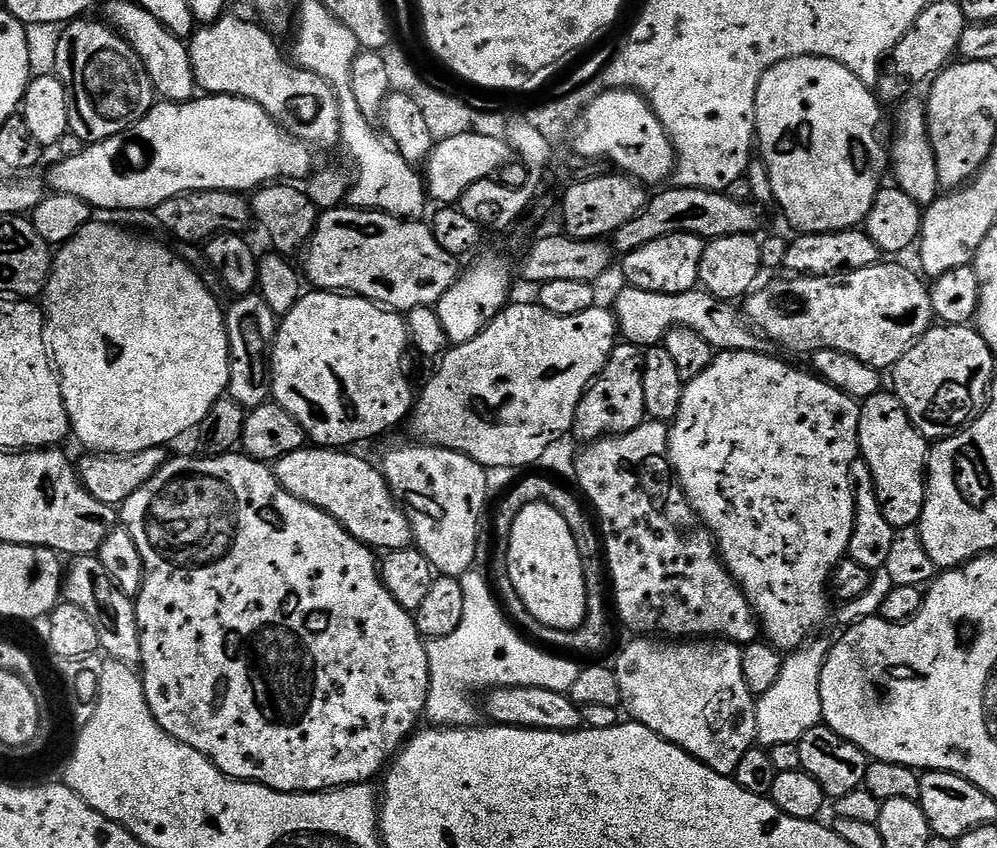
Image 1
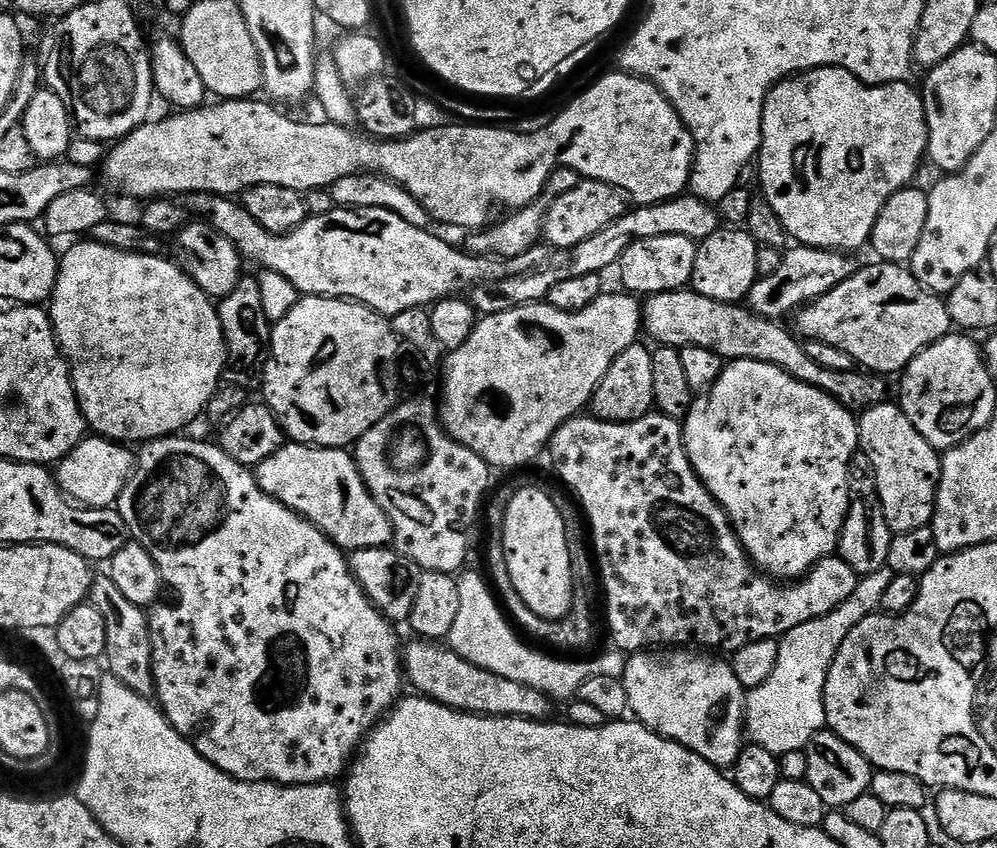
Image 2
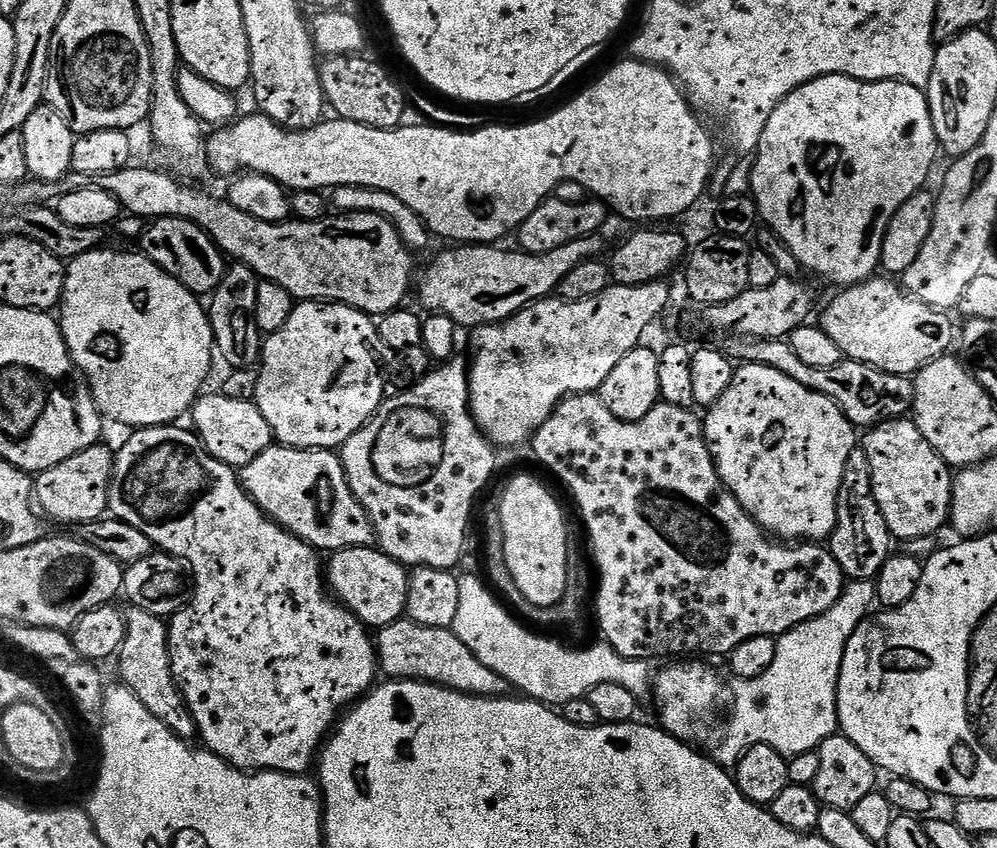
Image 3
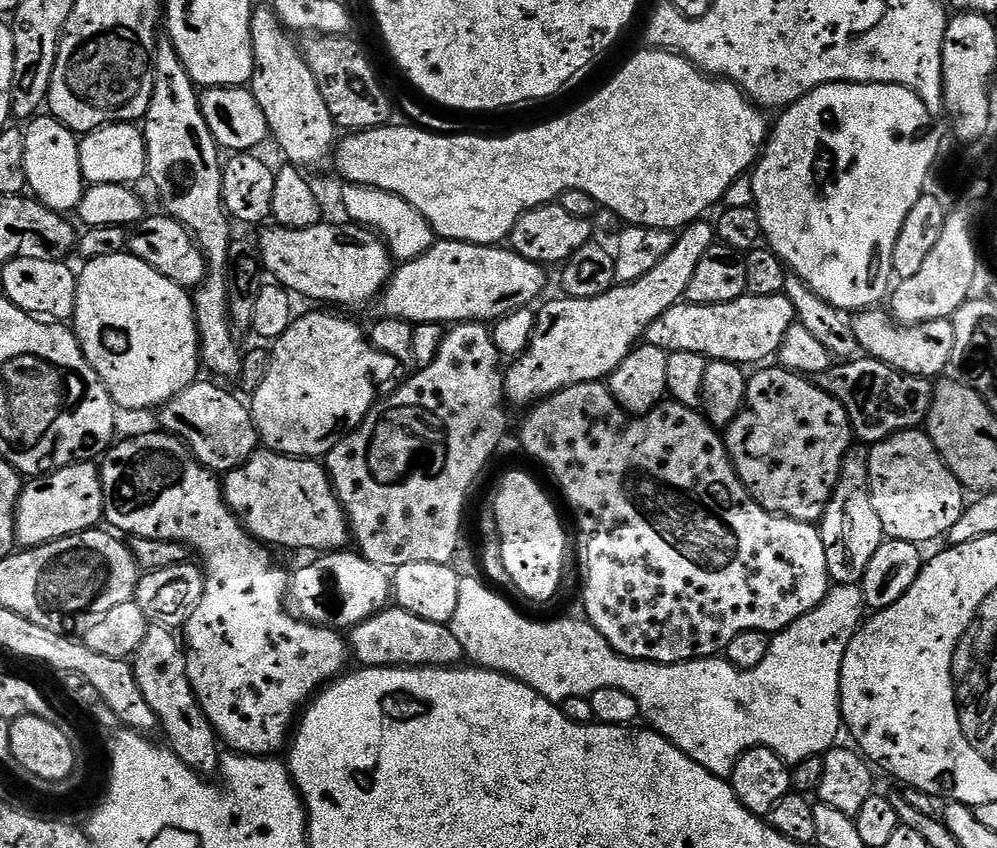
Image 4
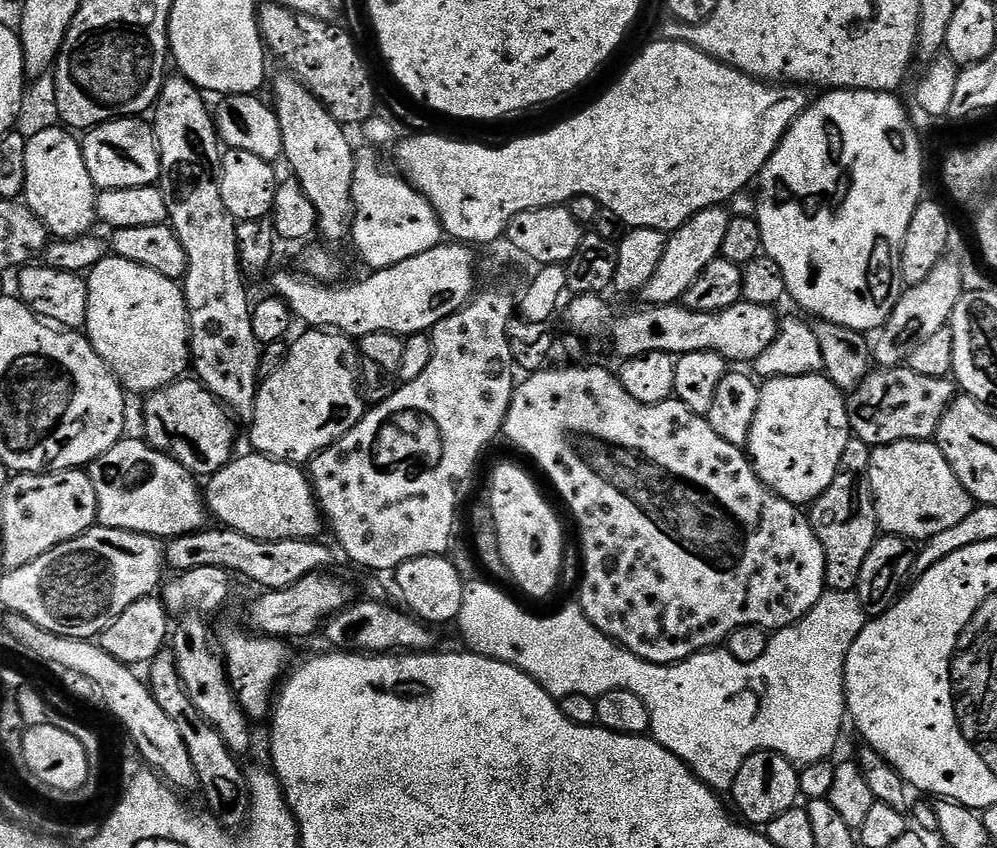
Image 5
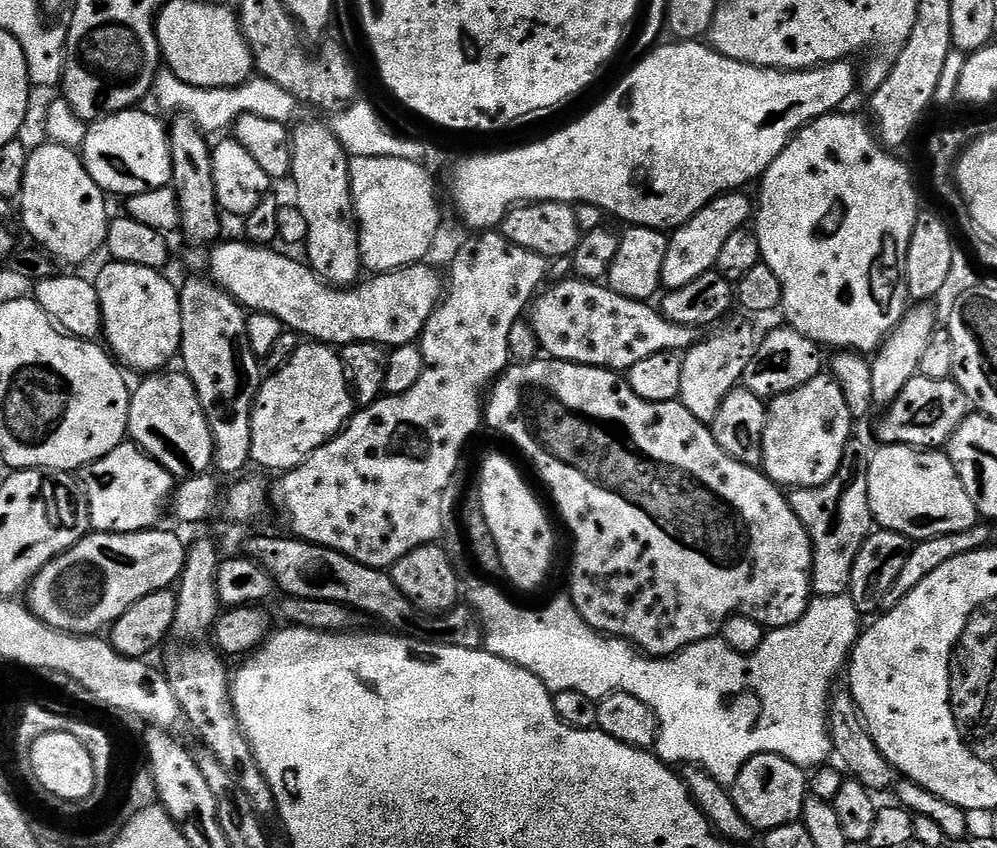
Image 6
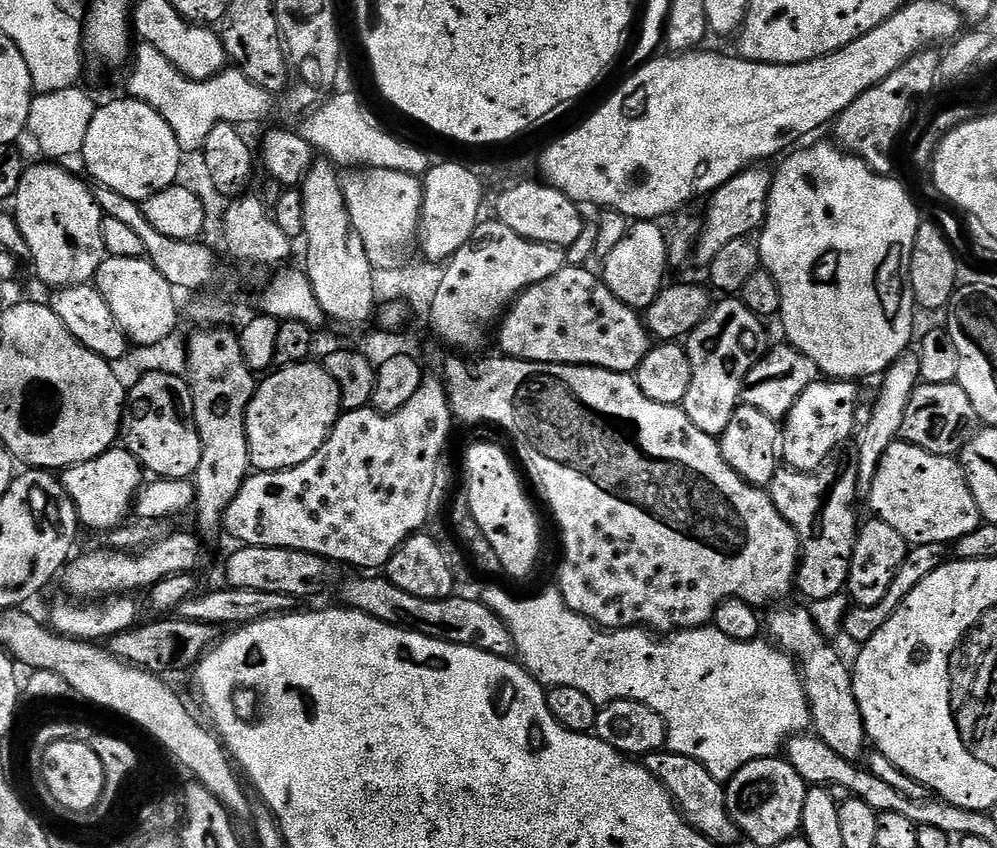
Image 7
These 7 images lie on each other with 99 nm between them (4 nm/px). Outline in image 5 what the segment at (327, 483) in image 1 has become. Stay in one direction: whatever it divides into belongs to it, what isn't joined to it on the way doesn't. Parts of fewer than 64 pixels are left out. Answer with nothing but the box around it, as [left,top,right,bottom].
[202,451,322,540]

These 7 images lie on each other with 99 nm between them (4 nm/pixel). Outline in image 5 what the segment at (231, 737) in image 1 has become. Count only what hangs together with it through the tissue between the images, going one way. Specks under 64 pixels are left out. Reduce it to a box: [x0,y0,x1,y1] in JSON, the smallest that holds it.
[86,439,289,722]

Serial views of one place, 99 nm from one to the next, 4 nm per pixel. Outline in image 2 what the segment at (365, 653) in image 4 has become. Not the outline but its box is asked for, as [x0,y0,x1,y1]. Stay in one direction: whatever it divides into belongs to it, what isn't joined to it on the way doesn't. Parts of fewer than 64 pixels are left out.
[402,638,554,721]

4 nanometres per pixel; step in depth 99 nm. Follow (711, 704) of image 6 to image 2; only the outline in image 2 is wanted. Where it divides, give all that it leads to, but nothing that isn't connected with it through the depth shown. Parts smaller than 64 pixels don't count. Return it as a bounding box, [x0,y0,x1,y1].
[446,567,893,757]

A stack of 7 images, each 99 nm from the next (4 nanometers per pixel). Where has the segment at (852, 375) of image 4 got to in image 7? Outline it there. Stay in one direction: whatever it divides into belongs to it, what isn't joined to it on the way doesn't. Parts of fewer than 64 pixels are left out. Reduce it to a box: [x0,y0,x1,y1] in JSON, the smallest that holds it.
[899,382,978,457]

